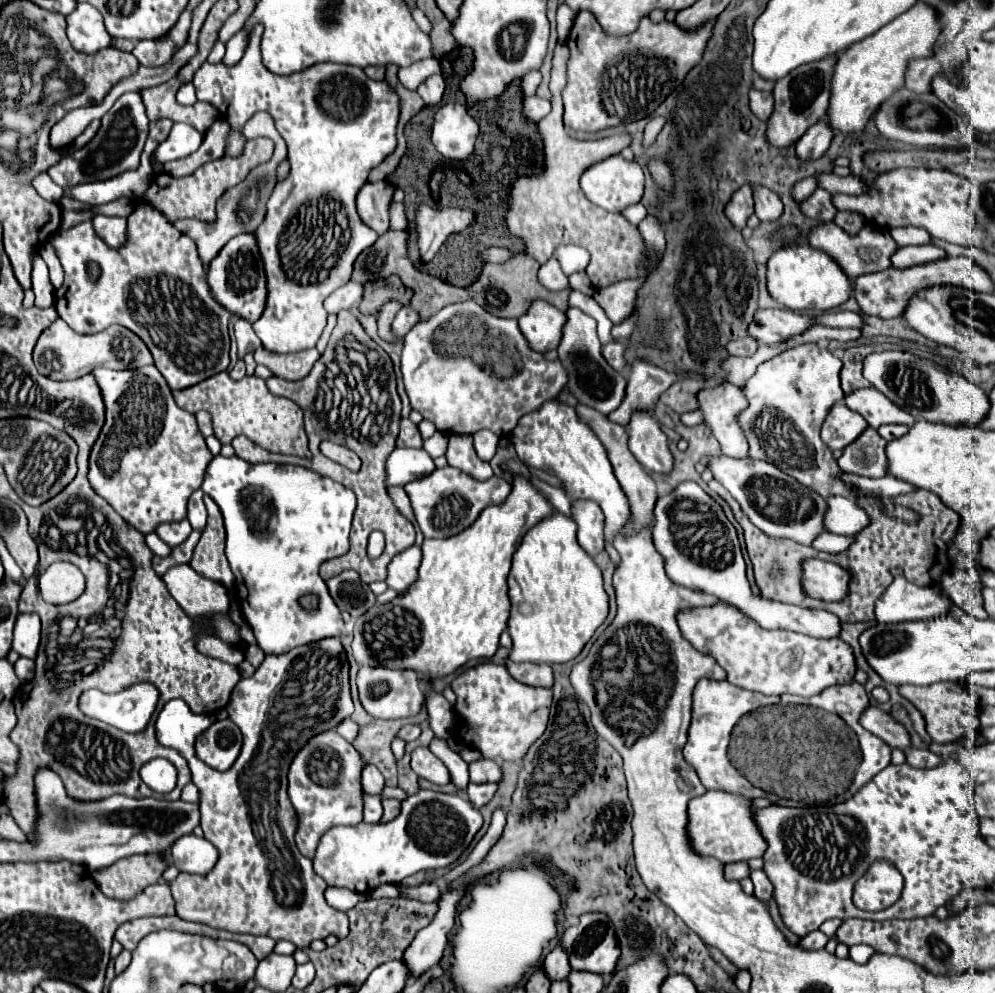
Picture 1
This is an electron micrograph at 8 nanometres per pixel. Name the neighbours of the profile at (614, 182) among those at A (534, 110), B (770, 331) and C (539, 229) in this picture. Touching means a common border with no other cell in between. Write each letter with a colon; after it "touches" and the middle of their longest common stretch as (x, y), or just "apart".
A: apart
B: apart
C: touches (585, 193)

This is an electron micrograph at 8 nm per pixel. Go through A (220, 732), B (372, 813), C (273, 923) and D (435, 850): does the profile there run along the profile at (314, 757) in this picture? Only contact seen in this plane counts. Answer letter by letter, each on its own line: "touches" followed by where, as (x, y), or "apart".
A: apart
B: touches (362, 806)
C: touches (289, 796)
D: touches (329, 830)

